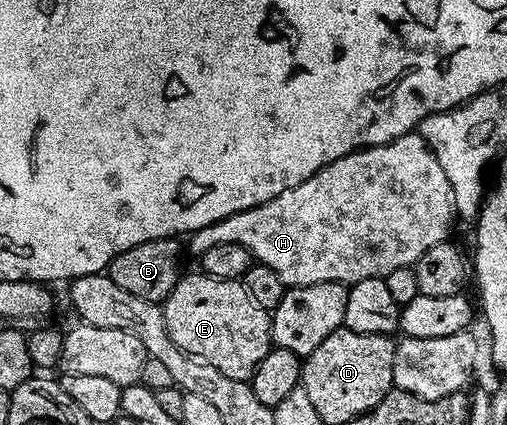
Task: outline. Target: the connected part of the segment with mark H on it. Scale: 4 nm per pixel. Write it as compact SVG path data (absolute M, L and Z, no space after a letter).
M418 133L402 135L385 145L376 147L365 147L361 151L354 151L329 165L325 165L309 181L301 181L293 189L285 189L273 201L265 201L253 209L245 209L241 213L233 213L213 225L205 225L205 229L197 229L191 232L186 240L185 247L192 256L198 257L205 253L205 249L213 249L213 245L245 245L249 249L252 260L257 263L264 263L277 277L281 277L284 288L304 287L305 285L317 285L318 283L346 283L348 285L357 281L365 281L376 277L385 277L393 273L393 269L410 267L419 260L425 253L425 249L433 249L433 245L444 242L451 231L451 222L456 222L455 202L453 201L453 185L449 185L449 177L445 177L445 169L441 167L441 161L437 159L427 140Z

